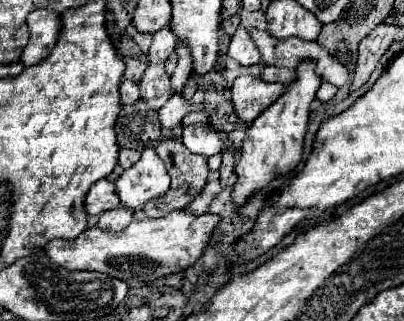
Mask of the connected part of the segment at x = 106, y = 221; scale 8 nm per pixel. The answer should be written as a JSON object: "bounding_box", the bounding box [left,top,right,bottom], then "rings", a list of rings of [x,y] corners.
{"bounding_box":[97,207,133,233],"rings":[[[119,207],[119,209],[111,209],[111,211],[103,213],[97,221],[97,227],[107,233],[117,233],[117,231],[123,231],[131,223],[131,219],[133,219],[133,211]]]}

